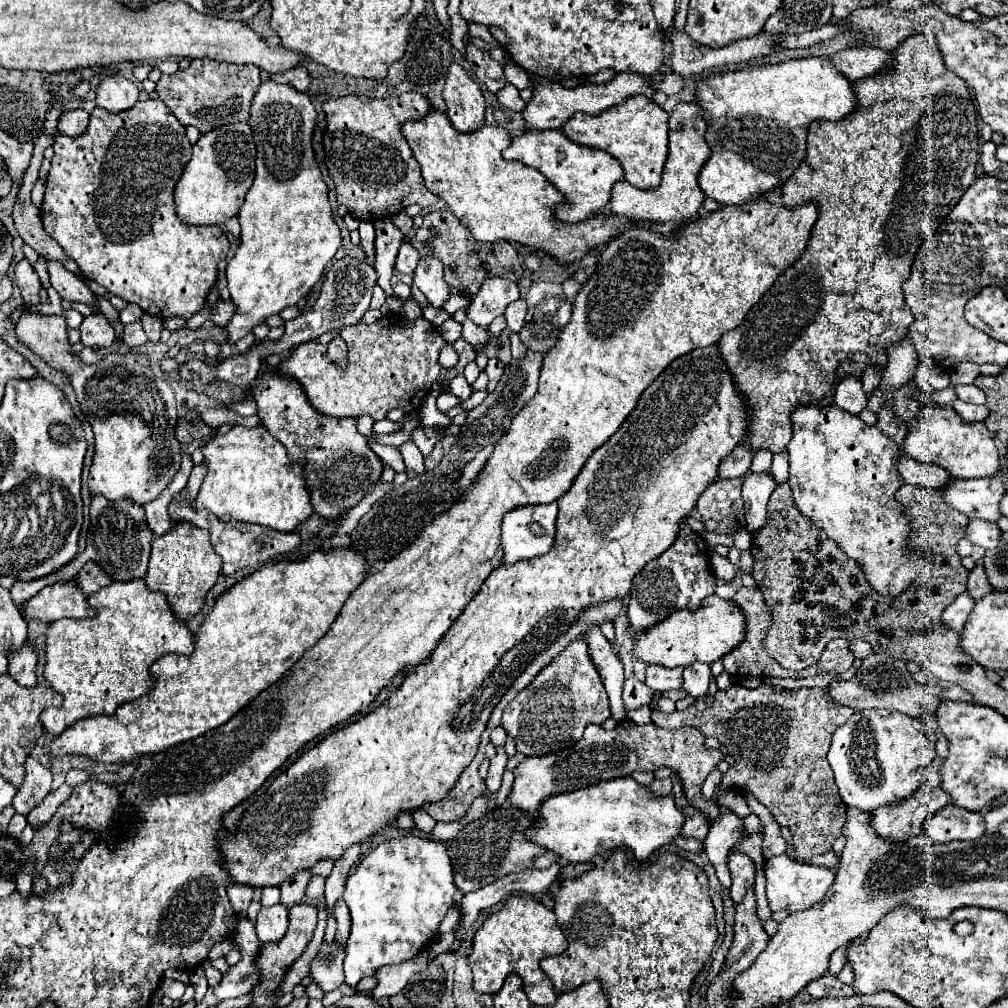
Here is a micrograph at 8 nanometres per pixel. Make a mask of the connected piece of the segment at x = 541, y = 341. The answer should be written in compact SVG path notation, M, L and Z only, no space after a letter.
M554 296L538 302L538 306L534 308L532 322L528 322L520 330L522 342L532 350L548 352L556 344L564 326L568 324L570 314L572 304L566 298Z

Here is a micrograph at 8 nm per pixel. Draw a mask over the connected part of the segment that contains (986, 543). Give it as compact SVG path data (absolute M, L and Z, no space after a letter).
M970 520L966 526L966 538L972 544L978 544L982 548L996 548L1000 536L1002 536L1002 530L998 528L996 522Z

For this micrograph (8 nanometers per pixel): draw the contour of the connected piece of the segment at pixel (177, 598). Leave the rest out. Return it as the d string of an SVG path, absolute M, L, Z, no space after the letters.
M178 522L164 536L152 540L152 554L148 564L148 590L164 592L176 618L186 622L204 608L204 598L208 590L216 584L220 576L222 562L216 558L210 546L210 534L196 528L190 522Z

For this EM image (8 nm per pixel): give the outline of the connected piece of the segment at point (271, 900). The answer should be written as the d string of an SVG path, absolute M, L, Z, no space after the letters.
M266 886L262 888L262 904L274 906L280 902L280 888L278 886Z

